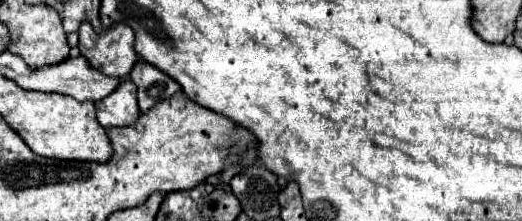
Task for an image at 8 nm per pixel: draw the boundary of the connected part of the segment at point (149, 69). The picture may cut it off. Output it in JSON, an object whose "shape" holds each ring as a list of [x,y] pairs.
{"shape":[[[139,60],[131,74],[129,80],[137,86],[137,98],[139,98],[139,108],[145,114],[149,108],[153,108],[155,104],[171,98],[175,92],[181,90],[181,86],[171,80],[167,74],[163,74],[159,68]]]}

